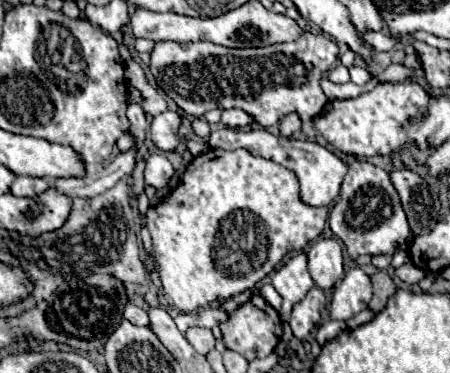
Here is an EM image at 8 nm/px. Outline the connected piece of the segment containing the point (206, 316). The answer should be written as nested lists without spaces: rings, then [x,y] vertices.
[[[212,305],[212,307],[200,309],[196,313],[180,313],[176,317],[176,325],[182,333],[186,333],[188,327],[208,327],[208,329],[212,329],[212,327],[224,323],[226,319],[228,319],[228,311],[224,311],[218,305]]]

